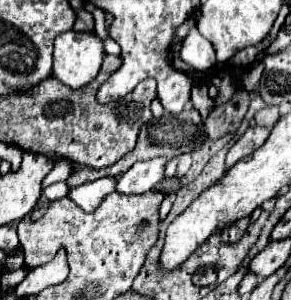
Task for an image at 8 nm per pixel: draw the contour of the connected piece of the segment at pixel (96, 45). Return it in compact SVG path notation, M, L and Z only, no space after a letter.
M91 32L59 34L55 38L53 76L69 88L83 88L97 76L103 54L103 42Z

